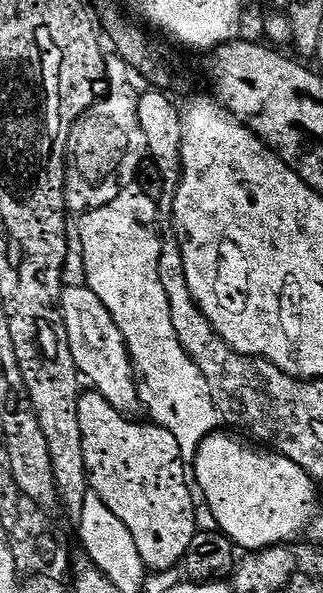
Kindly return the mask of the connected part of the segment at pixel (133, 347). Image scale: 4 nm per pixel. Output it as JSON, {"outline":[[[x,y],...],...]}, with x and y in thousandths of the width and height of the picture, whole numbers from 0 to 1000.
{"outline":[[[409,314],[375,320],[375,327],[350,334],[350,341],[294,351],[285,358],[254,359],[248,371],[257,373],[245,378],[245,418],[257,423],[266,484],[282,486],[300,503],[313,503],[350,543],[362,543],[393,595],[406,600],[415,632],[437,642],[427,649],[433,676],[446,683],[492,681],[492,720],[523,725],[523,732],[536,732],[536,739],[548,740],[570,777],[601,777],[622,745],[681,720],[684,703],[659,678],[647,644],[598,610],[598,604],[560,583],[548,556],[536,556],[523,503],[511,496],[511,482],[498,482],[492,460],[505,408],[495,393],[486,395],[467,386],[480,378],[480,344],[430,314]]]}

